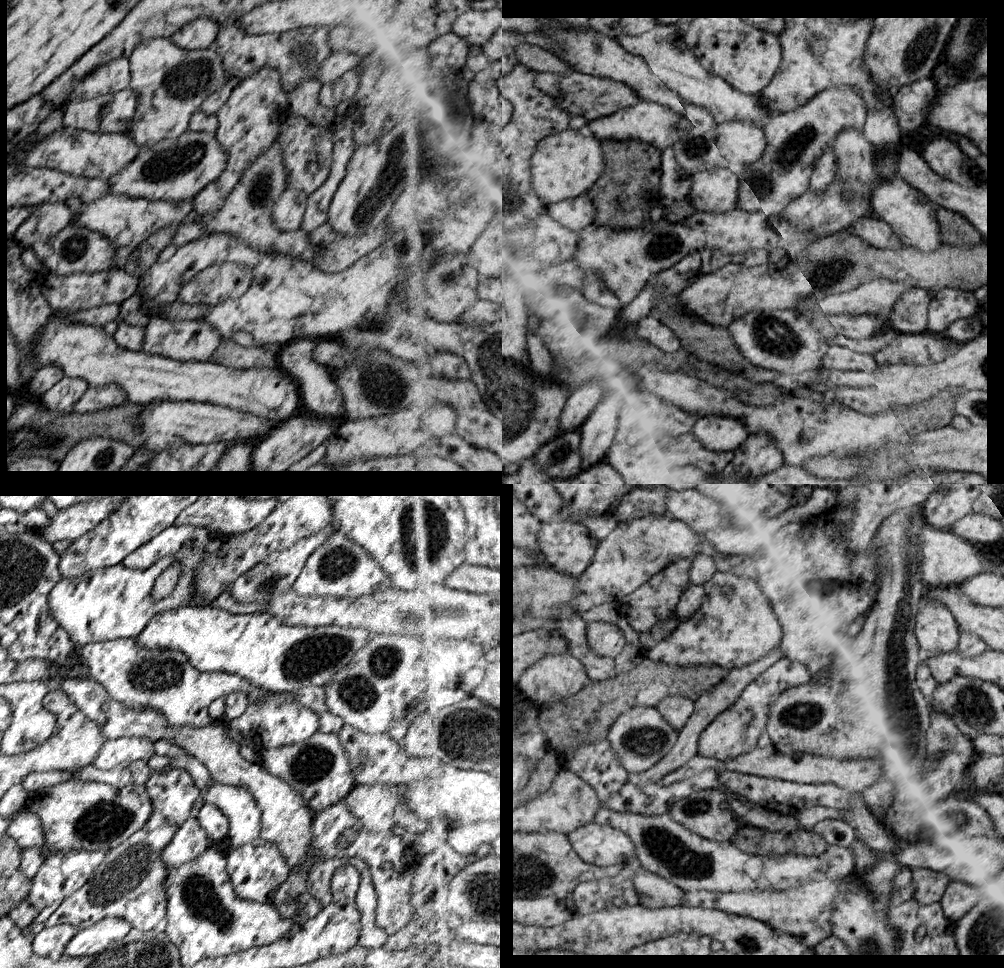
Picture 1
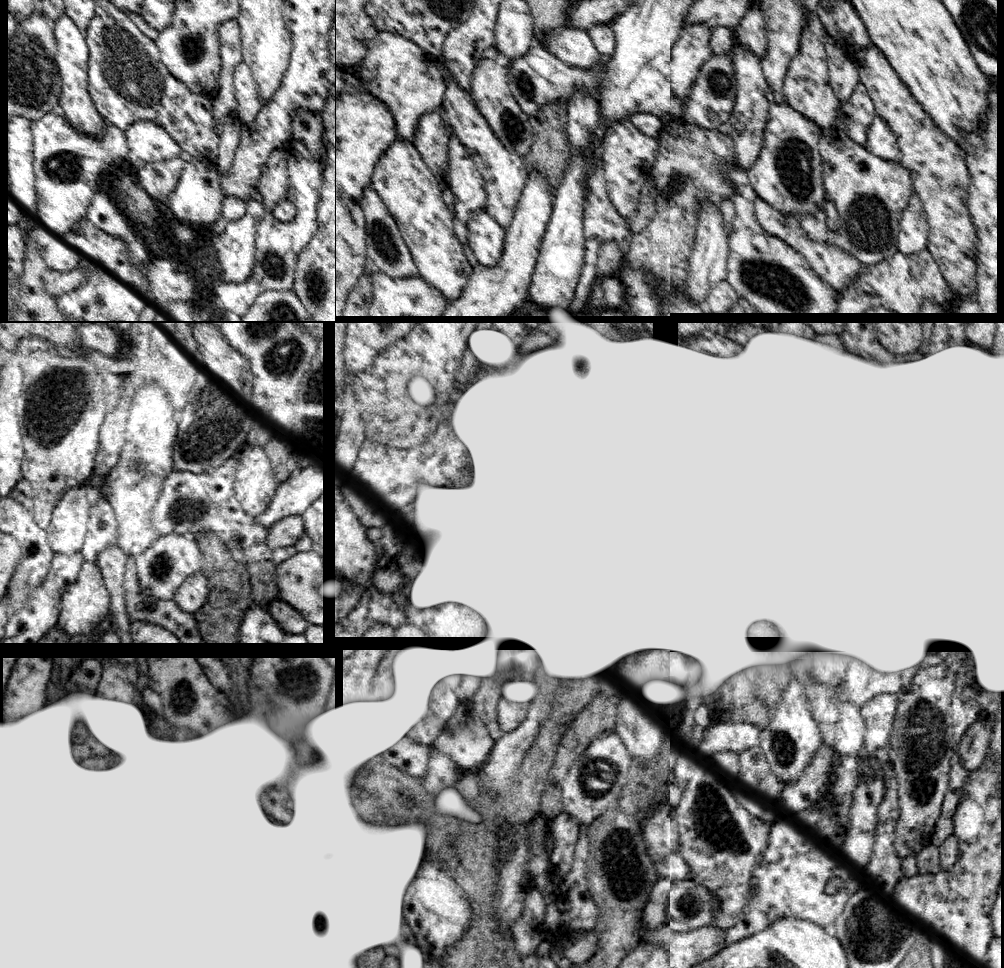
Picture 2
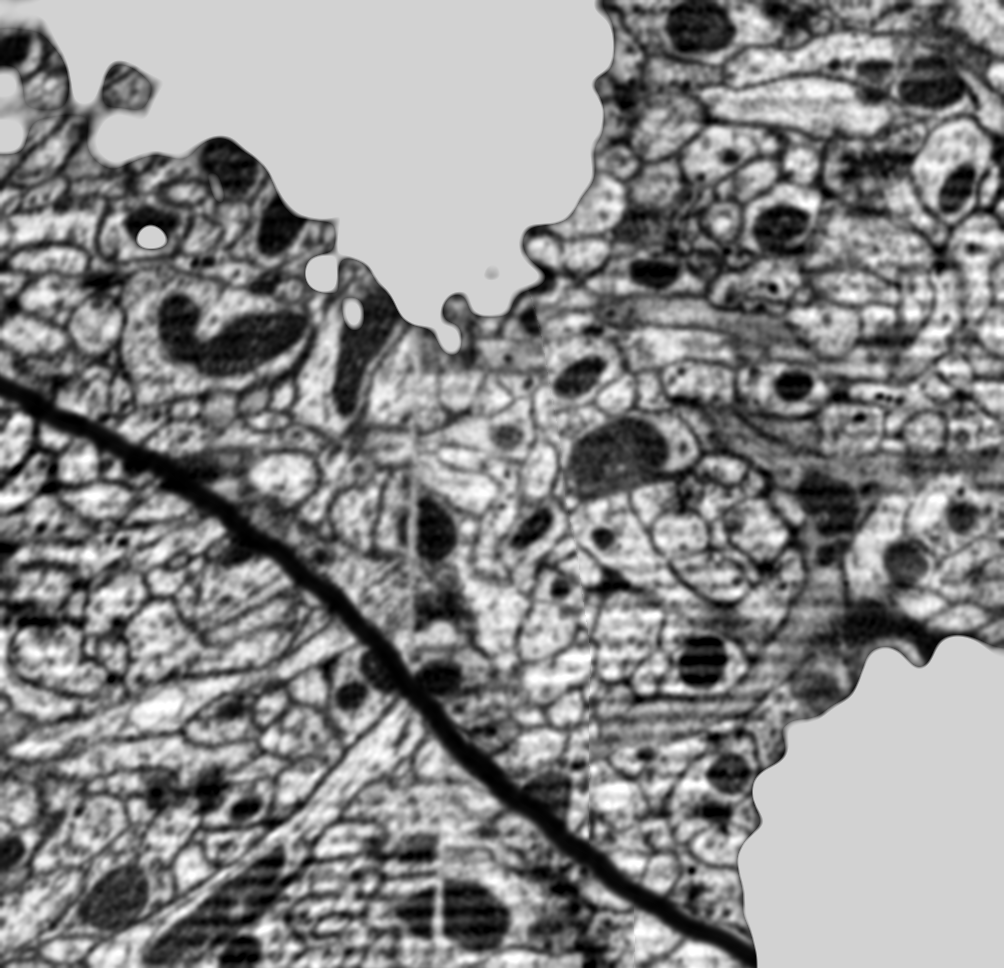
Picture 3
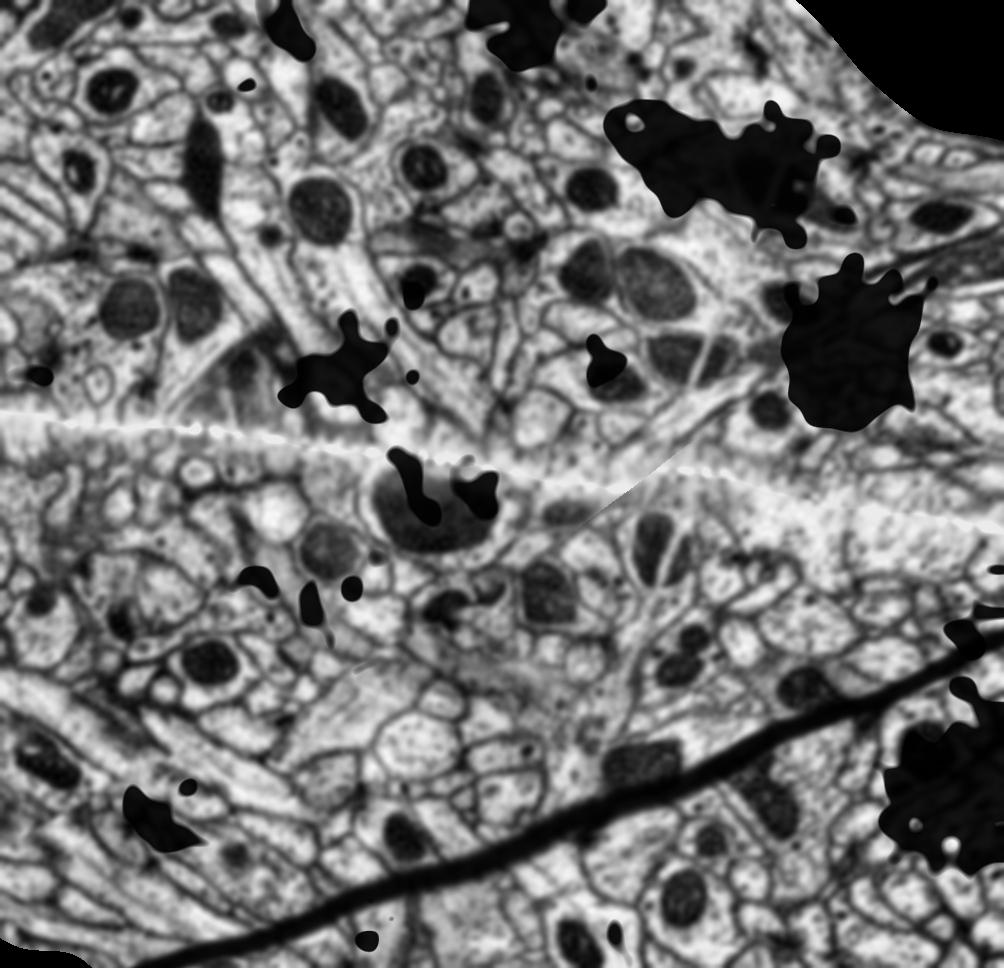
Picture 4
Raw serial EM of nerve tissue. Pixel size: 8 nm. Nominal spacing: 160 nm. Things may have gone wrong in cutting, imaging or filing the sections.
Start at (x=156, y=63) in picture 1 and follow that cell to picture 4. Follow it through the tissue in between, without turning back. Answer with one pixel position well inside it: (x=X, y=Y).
(x=690, y=911)

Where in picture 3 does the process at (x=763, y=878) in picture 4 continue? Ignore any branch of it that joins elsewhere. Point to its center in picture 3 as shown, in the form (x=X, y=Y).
(x=200, y=237)

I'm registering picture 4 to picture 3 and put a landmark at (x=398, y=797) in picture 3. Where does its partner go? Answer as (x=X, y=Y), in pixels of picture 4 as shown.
(x=772, y=301)

